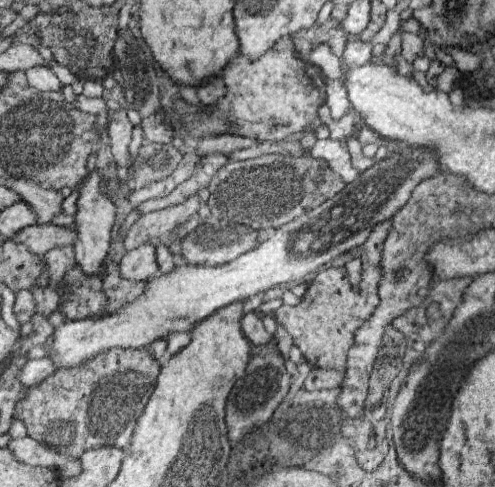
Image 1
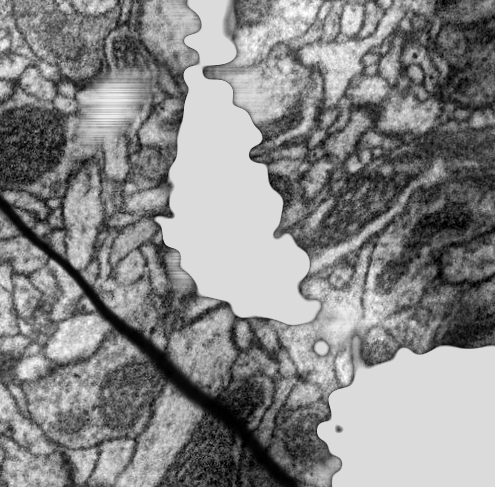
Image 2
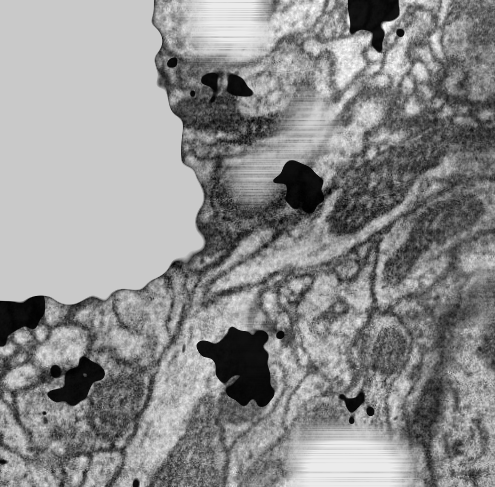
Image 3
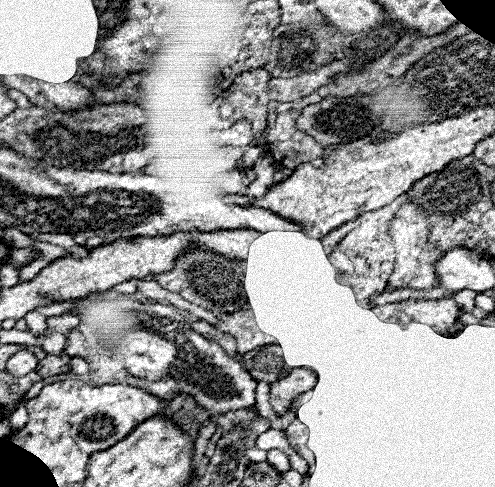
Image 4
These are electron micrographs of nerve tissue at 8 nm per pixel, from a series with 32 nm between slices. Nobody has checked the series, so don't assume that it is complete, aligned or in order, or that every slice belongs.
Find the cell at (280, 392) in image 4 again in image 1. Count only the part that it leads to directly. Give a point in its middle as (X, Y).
(120, 130)

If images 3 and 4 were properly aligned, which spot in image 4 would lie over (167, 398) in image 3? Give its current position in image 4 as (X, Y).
(404, 167)

